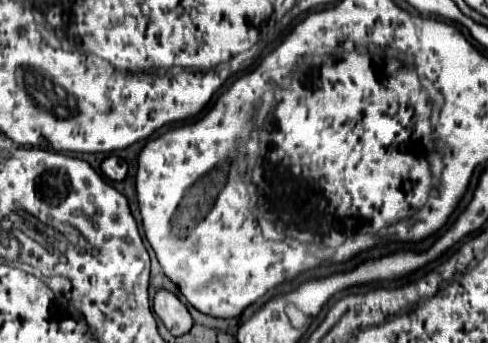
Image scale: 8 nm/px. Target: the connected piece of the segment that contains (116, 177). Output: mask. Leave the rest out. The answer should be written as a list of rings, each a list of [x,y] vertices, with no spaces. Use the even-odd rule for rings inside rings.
[[[115,155],[103,159],[101,171],[111,179],[111,181],[123,181],[127,175],[127,163]]]

